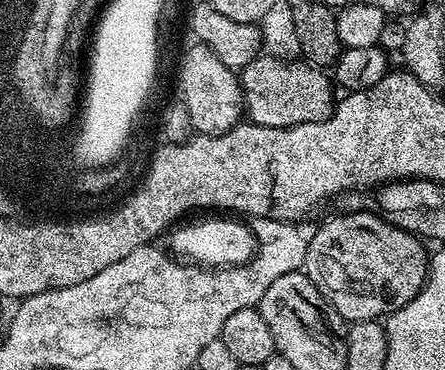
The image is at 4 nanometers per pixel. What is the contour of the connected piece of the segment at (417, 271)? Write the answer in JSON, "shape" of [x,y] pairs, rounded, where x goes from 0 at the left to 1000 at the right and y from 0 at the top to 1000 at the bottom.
{"shape":[[[771,573],[760,584],[764,589],[739,592],[708,635],[697,635],[679,727],[694,759],[721,789],[726,808],[782,873],[858,862],[892,830],[910,824],[951,773],[964,716],[962,678],[951,678],[953,657],[935,635],[872,600],[849,576]]]}

